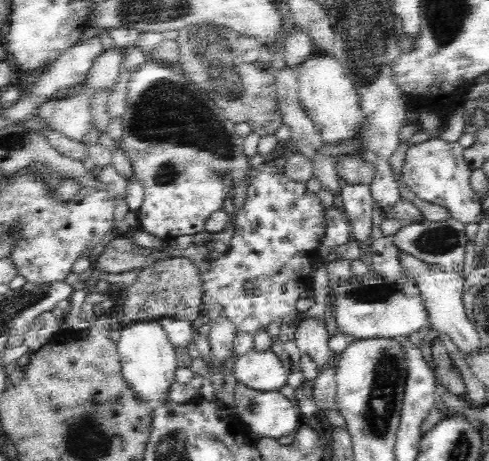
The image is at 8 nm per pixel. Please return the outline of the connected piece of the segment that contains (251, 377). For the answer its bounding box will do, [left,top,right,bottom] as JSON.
[231,350,288,392]

